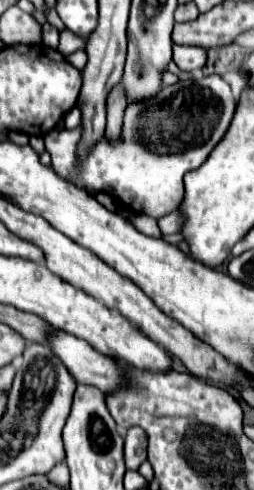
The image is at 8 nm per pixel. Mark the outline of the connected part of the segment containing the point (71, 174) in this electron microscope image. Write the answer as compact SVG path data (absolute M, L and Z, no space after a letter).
M208 75L200 79L188 79L178 81L176 85L164 87L154 99L150 101L138 101L130 103L126 107L124 115L124 129L122 129L122 141L108 143L104 137L102 141L90 149L84 163L78 163L76 159L76 145L80 141L80 127L74 131L62 129L62 131L50 131L44 135L46 151L52 157L54 171L72 181L78 187L92 187L98 191L104 191L120 200L124 205L132 207L136 213L146 213L154 219L174 211L182 199L184 199L184 175L188 171L198 169L214 149L214 145L224 137L230 125L230 113L234 113L236 101L232 97L230 85L220 75Z

